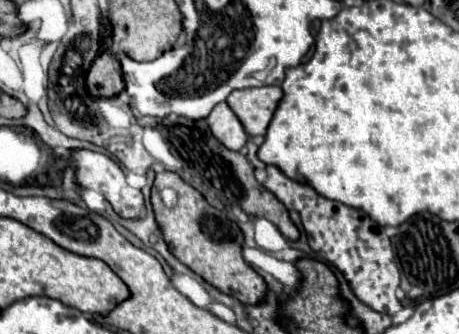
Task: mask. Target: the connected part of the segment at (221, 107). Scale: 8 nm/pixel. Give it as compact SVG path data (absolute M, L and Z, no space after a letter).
M220 102L212 112L210 116L206 118L208 124L210 124L210 130L212 134L228 148L228 150L240 150L246 140L248 140L248 134L242 126L242 122L238 120L238 116L232 112L232 108L226 104L226 102Z

